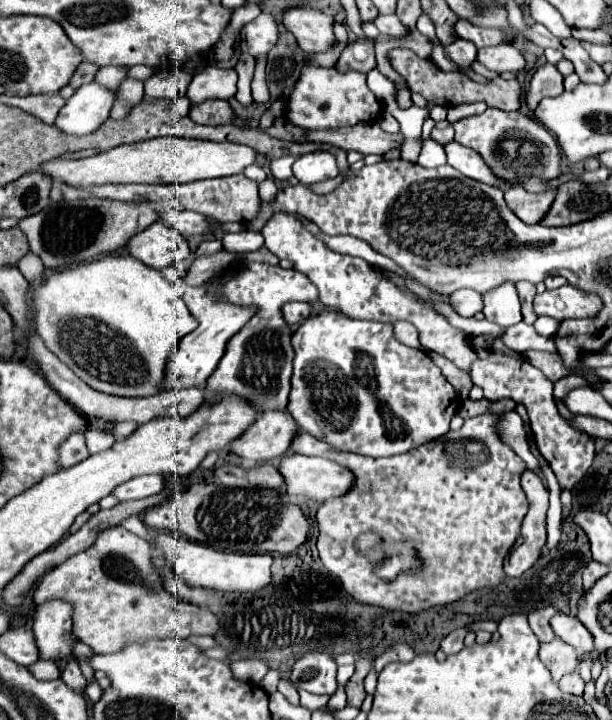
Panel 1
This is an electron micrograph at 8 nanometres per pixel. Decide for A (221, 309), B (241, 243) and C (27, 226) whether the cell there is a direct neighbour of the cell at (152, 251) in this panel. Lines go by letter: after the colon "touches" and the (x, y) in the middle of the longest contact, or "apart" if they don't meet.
A: apart
B: apart
C: touches (139, 231)

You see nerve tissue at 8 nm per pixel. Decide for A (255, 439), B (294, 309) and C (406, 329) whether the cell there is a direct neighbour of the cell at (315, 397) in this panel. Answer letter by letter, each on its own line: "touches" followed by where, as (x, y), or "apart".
A: touches (293, 419)
B: touches (303, 321)
C: touches (401, 341)

